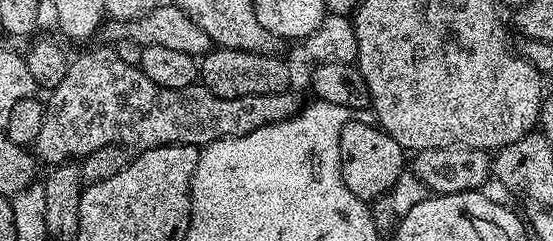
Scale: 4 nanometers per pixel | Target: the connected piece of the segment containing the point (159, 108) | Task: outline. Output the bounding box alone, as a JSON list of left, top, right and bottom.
[32,49,304,164]

